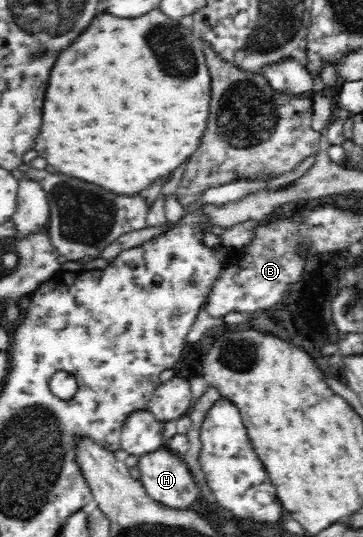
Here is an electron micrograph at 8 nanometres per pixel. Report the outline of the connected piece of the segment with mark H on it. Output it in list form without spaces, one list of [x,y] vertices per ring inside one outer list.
[[[162,447],[156,452],[140,456],[137,465],[140,470],[139,481],[145,487],[147,495],[155,502],[161,503],[171,510],[182,511],[189,510],[195,504],[195,500],[199,498],[199,488],[182,455],[172,453]]]

